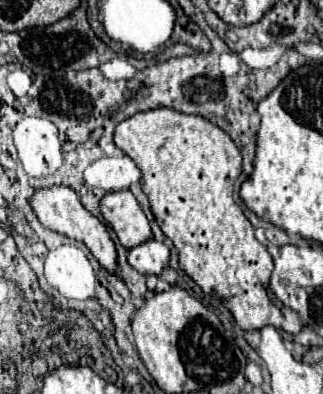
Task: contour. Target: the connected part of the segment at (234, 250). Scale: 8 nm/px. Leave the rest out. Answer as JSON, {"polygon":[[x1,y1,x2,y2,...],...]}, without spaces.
{"polygon":[[170,107,140,111,114,129,114,143,120,147,142,171,142,191,150,201,156,223,162,233,172,239,178,249,180,269,204,291,222,297,226,309,234,315,240,329,260,329,272,325,286,333,298,333,302,323,290,309,280,309,268,297,268,281,272,273,272,257,262,243,256,241,250,221,234,201,234,181,242,171,242,155,234,141,214,123,200,115,186,115]]}

